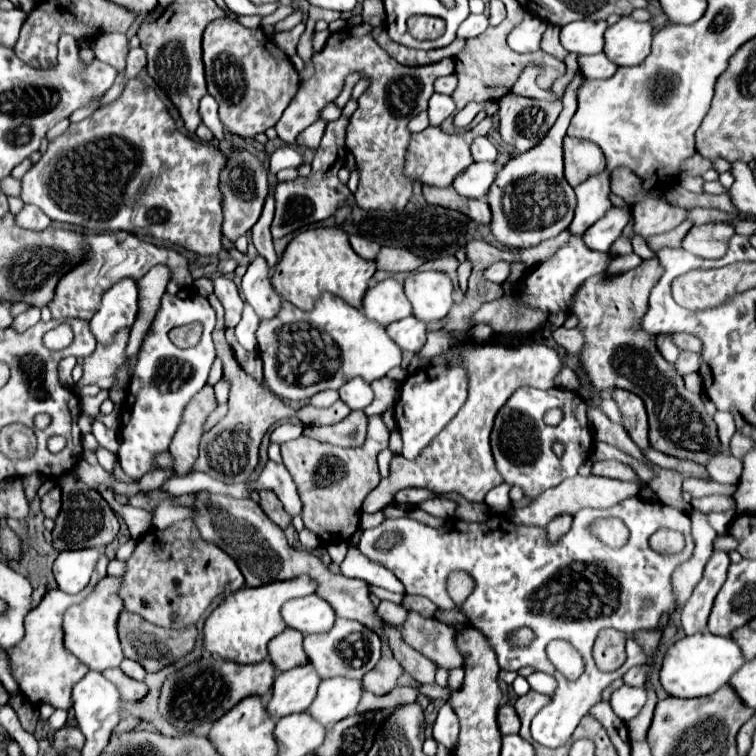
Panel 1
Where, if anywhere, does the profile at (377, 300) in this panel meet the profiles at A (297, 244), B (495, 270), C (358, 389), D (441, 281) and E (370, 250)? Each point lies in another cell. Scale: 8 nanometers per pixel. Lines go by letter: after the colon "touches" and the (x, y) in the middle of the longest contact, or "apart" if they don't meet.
A: touches (363, 297)
B: apart
C: apart
D: touches (404, 291)
E: apart

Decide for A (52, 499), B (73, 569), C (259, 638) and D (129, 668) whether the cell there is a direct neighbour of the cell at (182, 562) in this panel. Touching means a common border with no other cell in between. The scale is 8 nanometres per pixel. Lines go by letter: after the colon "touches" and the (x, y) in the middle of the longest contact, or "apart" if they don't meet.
A: apart
B: apart
C: touches (234, 591)
D: apart

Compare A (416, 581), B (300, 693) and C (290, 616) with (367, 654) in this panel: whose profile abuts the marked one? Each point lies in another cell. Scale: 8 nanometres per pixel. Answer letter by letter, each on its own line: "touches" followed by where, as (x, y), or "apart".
A: apart
B: touches (316, 670)
C: touches (322, 632)

